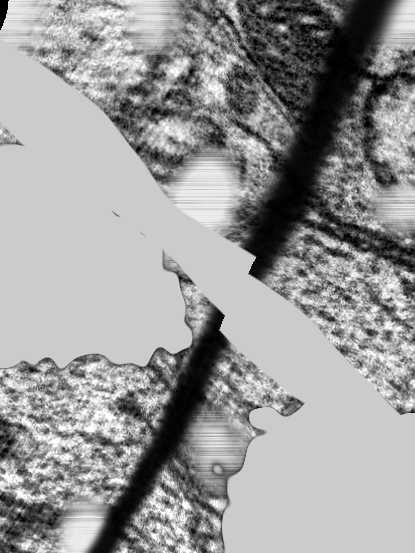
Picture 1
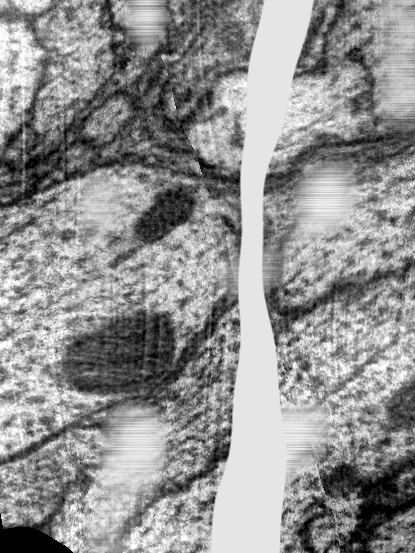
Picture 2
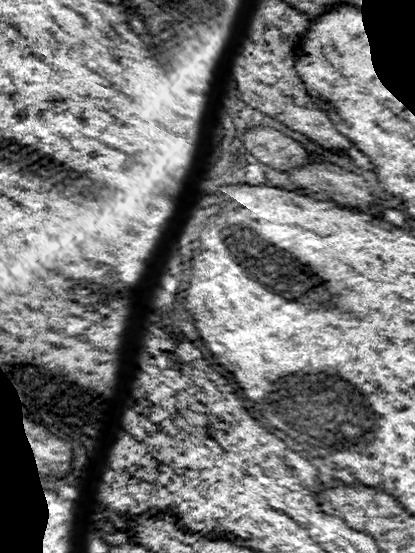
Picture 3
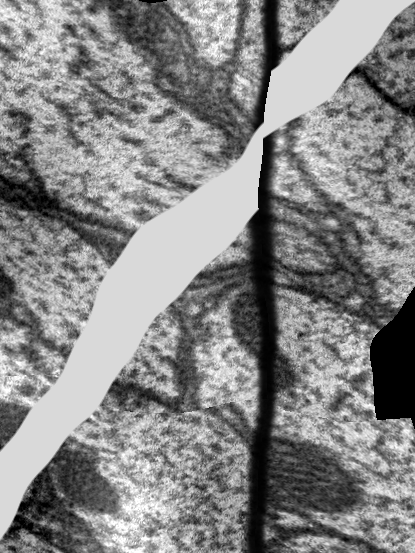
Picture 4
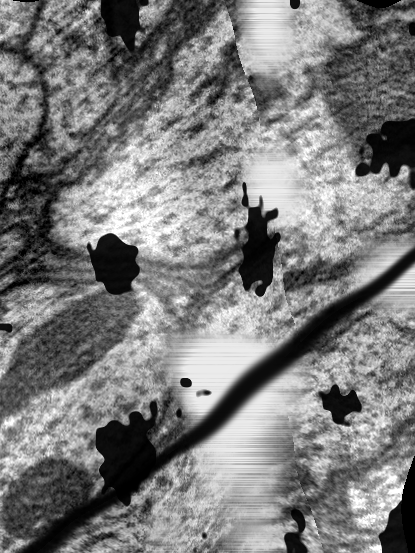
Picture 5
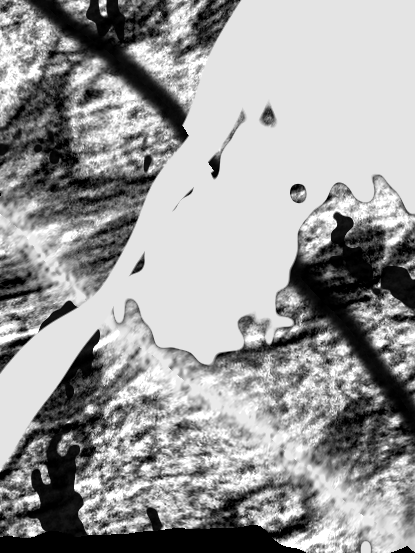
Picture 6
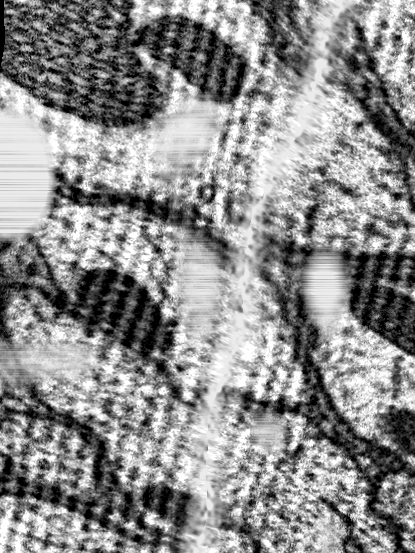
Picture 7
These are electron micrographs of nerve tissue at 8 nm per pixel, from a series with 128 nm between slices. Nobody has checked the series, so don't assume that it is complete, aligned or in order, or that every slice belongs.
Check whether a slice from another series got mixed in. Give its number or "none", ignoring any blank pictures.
none

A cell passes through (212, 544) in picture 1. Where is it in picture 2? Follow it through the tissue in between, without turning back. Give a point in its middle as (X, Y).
(22, 493)

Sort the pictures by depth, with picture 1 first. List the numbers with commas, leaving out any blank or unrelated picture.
1, 2, 3, 4, 5, 6, 7

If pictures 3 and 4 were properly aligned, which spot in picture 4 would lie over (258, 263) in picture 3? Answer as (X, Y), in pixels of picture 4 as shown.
(251, 322)

